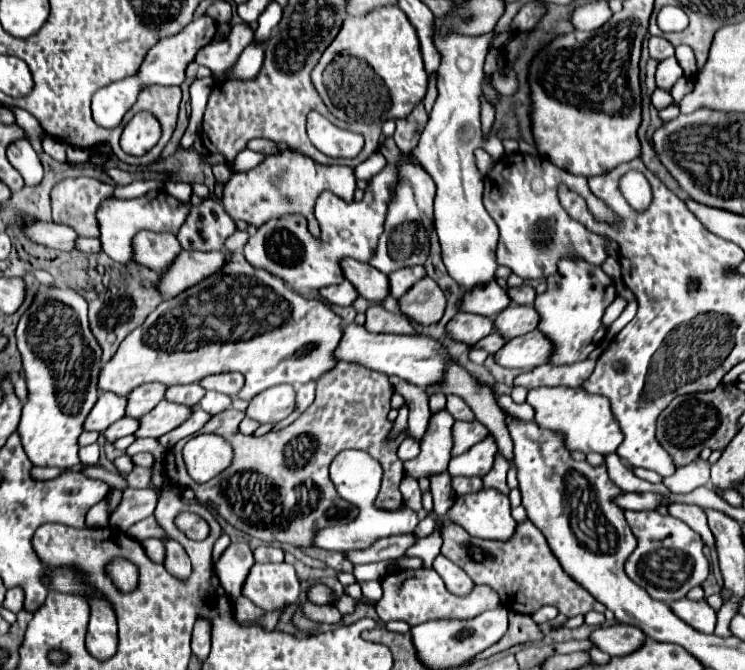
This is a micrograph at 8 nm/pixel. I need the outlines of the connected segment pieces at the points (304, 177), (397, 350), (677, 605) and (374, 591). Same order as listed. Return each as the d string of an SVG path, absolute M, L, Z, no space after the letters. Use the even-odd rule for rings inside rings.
M284 151L280 155L266 157L258 167L234 173L224 185L222 205L232 219L244 219L252 227L260 227L270 219L284 215L304 215L308 229L318 235L318 223L314 217L314 205L322 191L332 191L340 199L352 199L356 189L354 169L342 165L320 165L310 157L304 157L294 151ZM272 187L278 187L276 193L270 193ZM284 187L284 189L282 189Z
M350 323L344 327L344 335L338 343L338 349L334 351L336 361L348 361L362 367L368 367L370 371L380 371L382 375L398 375L400 379L406 379L410 383L416 383L420 387L430 387L442 379L444 361L448 361L448 353L444 347L434 341L432 337L424 335L388 335L388 333L368 333L364 327Z
M680 599L670 603L670 609L690 627L696 631L712 633L716 625L716 613L714 609L702 599L702 601L690 601L690 599Z
M362 581L360 587L362 587L362 593L364 593L368 599L378 601L378 599L382 597L382 585L380 585L380 581Z

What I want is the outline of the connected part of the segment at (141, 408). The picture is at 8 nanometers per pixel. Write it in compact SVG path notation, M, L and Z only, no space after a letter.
M144 383L136 389L132 389L126 397L128 399L126 417L138 419L144 413L148 413L152 407L156 407L158 401L162 401L164 389L166 389L166 385L162 385L162 383Z

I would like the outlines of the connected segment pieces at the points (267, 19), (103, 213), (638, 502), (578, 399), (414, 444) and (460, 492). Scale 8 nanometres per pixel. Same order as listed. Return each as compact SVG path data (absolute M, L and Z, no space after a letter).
M274 1L274 3L270 3L268 7L266 7L266 11L260 15L260 19L258 19L258 29L256 29L256 37L254 37L254 41L258 43L258 45L262 45L262 43L266 43L268 39L270 39L270 35L272 35L272 31L276 29L276 25L280 23L280 19L282 19L282 7Z
M150 191L142 197L136 199L106 199L96 213L98 225L100 225L100 241L102 241L102 251L118 261L118 263L130 263L132 261L132 237L136 235L136 231L168 231L168 233L176 233L180 229L180 225L184 223L188 215L188 205L180 203L178 199L170 197L164 191Z
M622 493L614 499L616 505L620 505L622 509L656 509L660 503L668 505L668 501L664 501L660 495L656 493Z
M538 387L528 391L528 405L532 405L536 417L534 421L548 431L556 431L564 437L564 445L568 451L584 451L584 453L602 453L610 455L616 453L618 445L622 443L622 431L612 415L612 407L604 395L590 395L581 387L570 388Z
M410 435L404 439L404 443L398 447L397 455L402 461L408 461L408 459L414 459L418 455L420 447L418 447L418 441L414 441Z
M452 477L452 487L458 497L464 497L468 493L482 491L482 479L480 477Z

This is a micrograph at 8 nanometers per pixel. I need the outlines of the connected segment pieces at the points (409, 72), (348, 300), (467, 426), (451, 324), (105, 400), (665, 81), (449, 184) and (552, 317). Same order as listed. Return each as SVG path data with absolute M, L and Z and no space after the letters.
M398 5L380 7L364 17L348 17L336 39L322 53L318 65L314 67L312 83L326 107L346 123L384 123L386 119L406 117L424 99L428 87L428 75L424 71L420 41L414 25Z
M342 281L340 285L328 285L328 287L322 287L318 291L318 297L332 303L332 305L342 305L342 307L348 307L352 305L352 301L358 297L356 289L348 283L348 281Z
M456 421L452 425L452 439L454 439L454 447L452 447L452 457L468 451L476 441L486 439L490 433L488 429L480 423L480 421L472 421L472 423L464 423L464 421Z
M456 313L454 319L448 321L446 325L446 333L452 341L474 345L482 337L494 333L494 323L490 317L472 315L472 313Z
M102 393L100 399L96 401L96 407L88 413L88 419L84 421L86 431L104 431L108 425L124 417L124 407L126 399L116 397L114 393Z
M668 57L668 59L660 61L660 65L656 69L656 87L664 89L664 91L670 91L682 75L684 75L684 71L678 65L676 57Z
M440 23L436 25L436 33L432 35L434 47L440 53L440 67L438 67L438 97L434 103L434 109L430 113L430 121L420 137L418 147L414 149L414 157L422 163L422 167L428 171L428 175L432 177L432 181L436 183L436 199L434 199L434 227L436 233L440 237L440 245L442 245L442 259L444 265L448 269L448 273L452 275L452 279L456 283L460 283L464 289L472 289L476 283L486 283L494 279L496 273L496 243L498 243L498 229L494 219L488 215L488 211L482 205L482 175L476 167L476 159L474 159L474 149L484 147L488 153L494 155L502 155L502 143L490 135L488 141L482 141L482 129L480 129L480 101L478 97L482 95L482 81L484 81L484 73L482 73L482 65L484 65L484 57L488 53L490 41L494 37L494 31L490 31L488 35L460 35L456 31L448 31L446 35L440 33Z
M562 259L558 263L558 273L546 279L546 291L536 297L534 309L540 315L538 331L550 339L554 351L550 355L552 365L572 365L576 361L588 359L596 349L598 341L606 333L600 319L604 309L616 299L616 287L612 279L596 265L584 261Z

